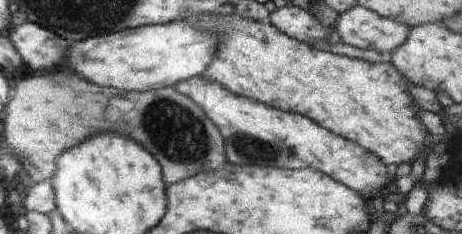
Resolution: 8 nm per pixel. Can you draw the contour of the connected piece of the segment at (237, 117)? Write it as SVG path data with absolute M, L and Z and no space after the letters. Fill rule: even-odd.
M201 76L177 83L175 90L198 104L219 129L225 143L227 163L282 169L302 169L309 166L331 176L366 199L381 194L390 184L387 165L376 154L365 150L356 142L333 134L306 116L285 112L259 100L233 94L219 82L209 82Z

